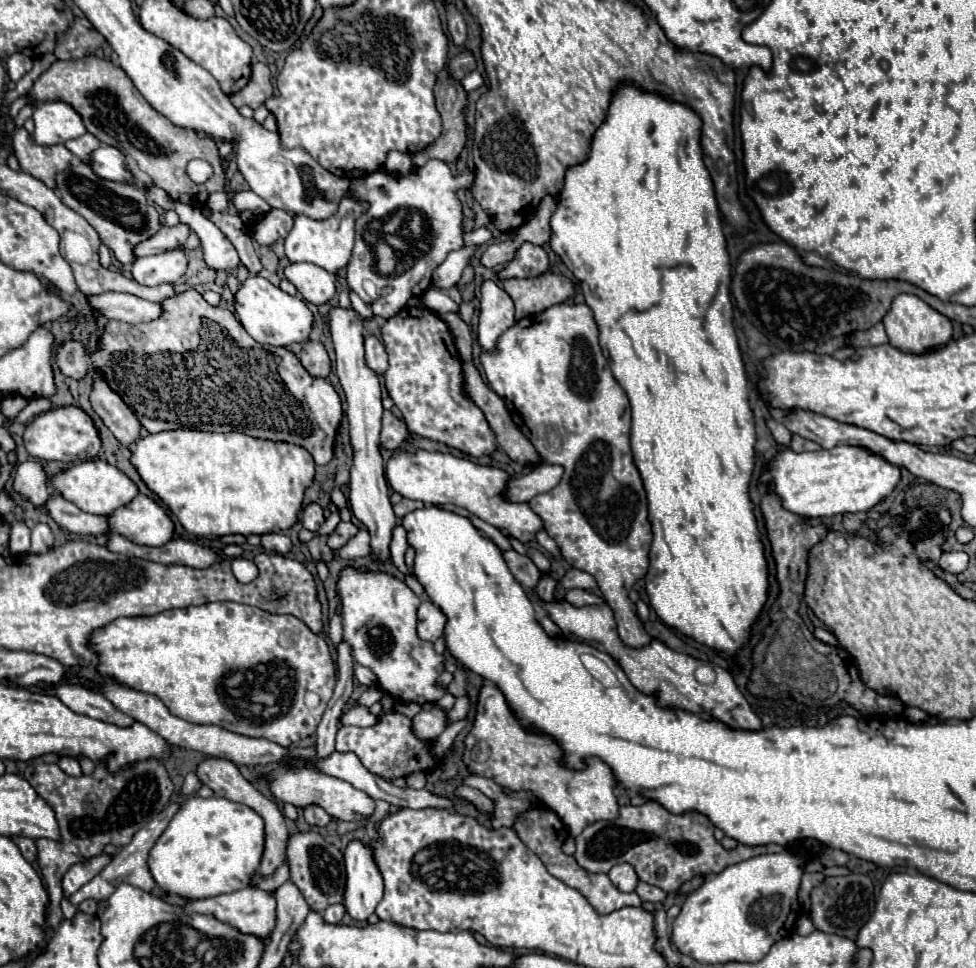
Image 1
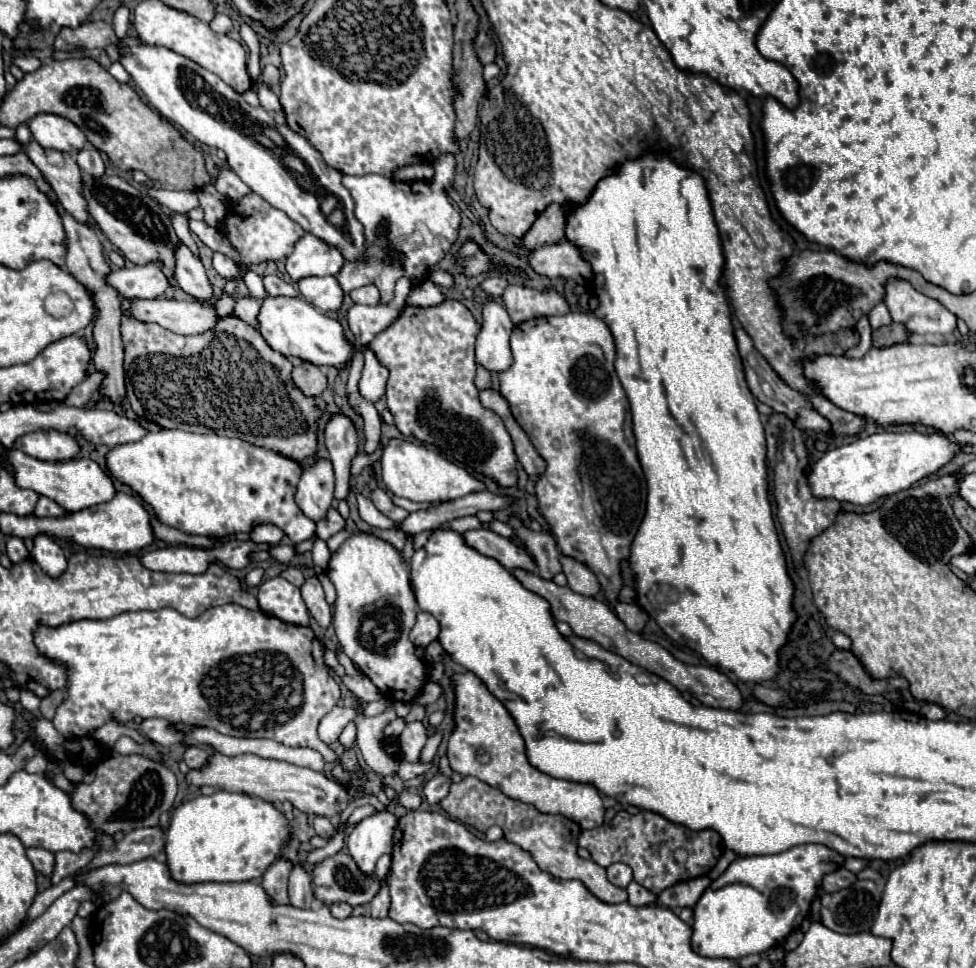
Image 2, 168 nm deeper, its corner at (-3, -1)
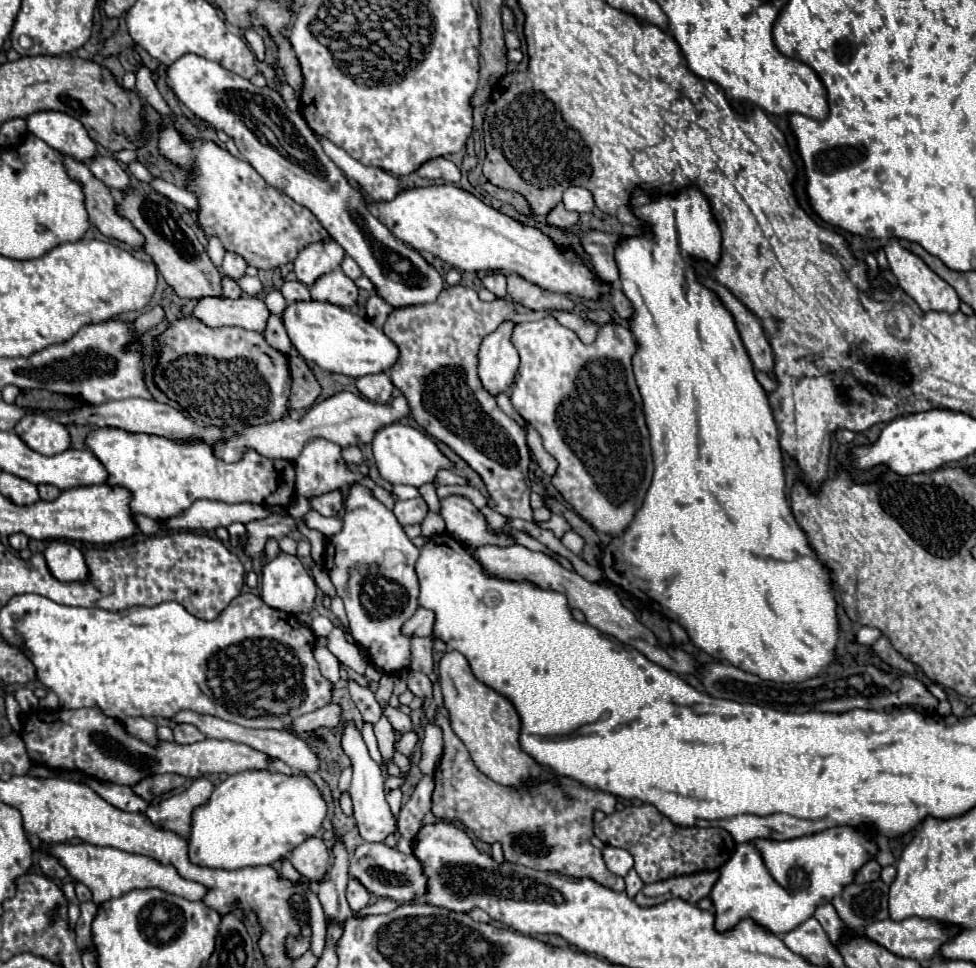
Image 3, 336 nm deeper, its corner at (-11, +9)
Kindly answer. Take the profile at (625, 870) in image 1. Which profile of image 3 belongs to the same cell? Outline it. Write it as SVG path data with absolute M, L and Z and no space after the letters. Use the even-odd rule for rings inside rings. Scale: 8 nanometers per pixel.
M607 845L603 849L603 859L605 859L605 865L611 873L615 875L627 875L627 871L633 867L633 857L629 851L625 849L619 849L619 847L611 847Z

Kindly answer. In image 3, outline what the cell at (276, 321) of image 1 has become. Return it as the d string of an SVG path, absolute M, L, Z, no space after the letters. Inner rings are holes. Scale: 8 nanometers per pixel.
M293 303L283 313L283 325L299 355L329 373L357 379L365 375L387 373L399 359L399 347L381 329L367 319L331 303Z

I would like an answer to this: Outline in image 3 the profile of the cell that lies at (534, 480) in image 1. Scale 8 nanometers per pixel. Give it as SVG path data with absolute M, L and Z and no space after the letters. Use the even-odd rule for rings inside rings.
M415 497L415 499L407 499L407 501L395 501L395 517L397 521L407 527L407 525L415 525L415 523L421 523L427 515L427 503L421 499L421 497Z

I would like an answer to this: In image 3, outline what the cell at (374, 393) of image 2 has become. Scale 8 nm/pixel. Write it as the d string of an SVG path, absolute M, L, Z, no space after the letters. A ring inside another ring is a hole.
M387 373L365 375L365 377L355 381L355 387L359 389L359 393L365 399L377 401L377 403L387 403L391 399L391 395L393 395L393 383L391 383Z

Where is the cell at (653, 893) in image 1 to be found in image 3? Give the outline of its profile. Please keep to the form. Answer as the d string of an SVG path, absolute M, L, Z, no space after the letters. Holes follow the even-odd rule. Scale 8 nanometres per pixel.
M631 869L631 871L625 875L625 893L627 893L629 897L635 897L637 891L641 891L641 889L643 889L643 881L641 881L639 875Z

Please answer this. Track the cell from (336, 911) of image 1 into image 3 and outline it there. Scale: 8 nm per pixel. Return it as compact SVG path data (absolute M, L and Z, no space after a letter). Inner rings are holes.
M349 879L347 901L349 901L353 911L359 911L359 909L363 909L369 903L369 891L357 879Z

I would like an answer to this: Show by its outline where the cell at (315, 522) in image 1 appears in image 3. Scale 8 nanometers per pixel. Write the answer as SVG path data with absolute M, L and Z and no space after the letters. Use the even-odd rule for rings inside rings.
M313 439L307 443L293 467L297 475L295 493L303 497L323 495L355 481L355 475L345 467L341 447L327 439Z

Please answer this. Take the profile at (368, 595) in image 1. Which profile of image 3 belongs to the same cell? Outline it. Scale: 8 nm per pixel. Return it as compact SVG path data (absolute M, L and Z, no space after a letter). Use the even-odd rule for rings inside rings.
M353 483L343 509L343 529L327 539L325 567L337 595L343 599L355 643L369 653L369 661L383 673L397 673L409 667L409 639L399 629L419 607L415 573L419 549L409 541L395 515L373 497L369 487ZM387 551L393 551L393 561L387 561Z

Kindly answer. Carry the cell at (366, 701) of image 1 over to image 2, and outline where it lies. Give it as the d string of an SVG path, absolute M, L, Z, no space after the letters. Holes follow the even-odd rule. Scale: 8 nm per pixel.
M361 703L359 707L339 707L339 705L333 707L331 713L327 713L319 723L319 739L323 743L333 743L341 735L343 727L349 721L353 721L357 717L357 713L363 711L365 707L367 707L367 703Z

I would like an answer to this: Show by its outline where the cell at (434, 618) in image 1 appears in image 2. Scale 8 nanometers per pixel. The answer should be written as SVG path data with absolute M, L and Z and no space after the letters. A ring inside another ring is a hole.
M419 611L419 613L417 613L417 623L415 623L415 627L411 629L409 639L413 641L415 647L427 647L427 645L431 645L433 641L437 641L439 633L441 633L439 621L435 621L435 617L431 617L431 613Z

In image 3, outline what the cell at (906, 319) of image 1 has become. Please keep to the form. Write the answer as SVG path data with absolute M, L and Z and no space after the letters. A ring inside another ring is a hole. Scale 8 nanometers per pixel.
M891 237L889 243L885 243L885 255L889 261L889 269L893 271L893 275L899 281L899 287L923 309L923 311L947 311L947 313L955 313L959 311L959 297L955 293L955 289L943 281L939 275L935 275L925 263L923 259L919 259L917 255L913 255L911 251L907 251L897 237Z

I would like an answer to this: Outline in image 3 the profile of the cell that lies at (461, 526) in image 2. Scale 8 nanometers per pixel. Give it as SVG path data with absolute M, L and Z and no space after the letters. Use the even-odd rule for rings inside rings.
M423 483L423 487L417 487L419 495L425 499L431 511L439 511L439 497L437 497L437 485L435 483Z

